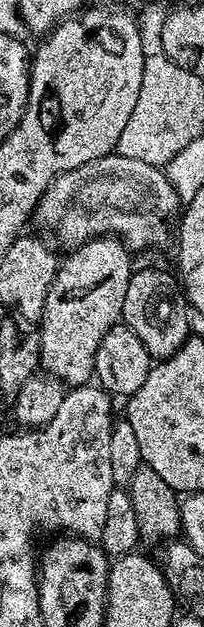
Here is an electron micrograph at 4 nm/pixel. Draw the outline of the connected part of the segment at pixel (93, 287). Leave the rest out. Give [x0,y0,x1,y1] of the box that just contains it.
[40,236,132,387]

